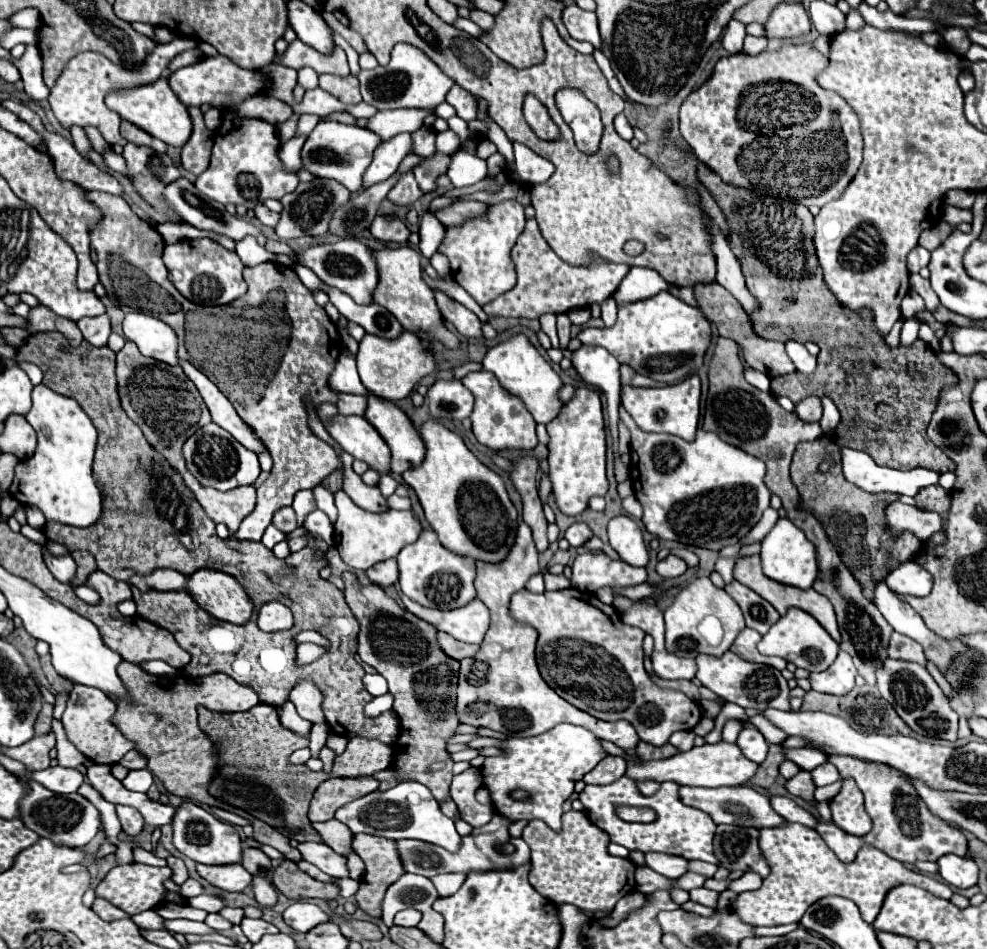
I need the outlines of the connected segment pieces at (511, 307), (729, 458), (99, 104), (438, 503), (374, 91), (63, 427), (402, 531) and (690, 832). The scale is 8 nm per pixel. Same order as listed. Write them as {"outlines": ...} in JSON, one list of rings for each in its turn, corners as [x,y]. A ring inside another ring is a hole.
{"outlines":[[[[535,219],[527,221],[525,231],[513,245],[511,259],[517,271],[517,285],[505,295],[499,295],[491,303],[483,305],[483,311],[487,313],[489,319],[493,317],[539,319],[545,313],[559,315],[573,307],[589,307],[591,303],[601,303],[609,295],[613,295],[613,291],[629,271],[627,265],[605,263],[605,259],[595,259],[585,267],[571,267],[547,245]]],[[[619,405],[619,419],[625,423],[625,427],[629,429],[631,433],[631,483],[633,483],[633,491],[635,491],[635,497],[639,499],[639,503],[643,505],[643,523],[647,527],[649,533],[653,533],[655,537],[661,537],[661,539],[671,539],[671,541],[679,541],[683,545],[697,545],[697,547],[705,547],[705,549],[713,549],[713,551],[719,551],[721,547],[725,545],[733,545],[737,543],[741,537],[745,537],[753,525],[761,519],[761,513],[769,507],[769,497],[771,497],[771,491],[767,489],[763,477],[765,477],[765,463],[741,449],[737,449],[735,445],[729,445],[725,443],[719,435],[711,433],[711,431],[703,431],[703,429],[697,429],[697,437],[695,441],[685,441],[681,437],[675,437],[675,435],[669,435],[669,433],[647,433],[647,431],[641,431],[631,415],[623,409],[623,405]]],[[[175,37],[169,43],[159,44],[149,55],[149,67],[143,67],[139,71],[127,71],[119,65],[113,65],[101,53],[81,53],[69,61],[63,75],[57,79],[57,85],[51,89],[51,95],[49,95],[51,111],[55,113],[55,117],[63,129],[71,129],[73,125],[81,125],[81,127],[91,125],[91,127],[99,129],[99,133],[103,135],[103,139],[109,145],[123,147],[127,143],[127,139],[121,137],[121,133],[119,133],[121,117],[115,111],[107,109],[107,105],[103,103],[105,95],[117,93],[117,91],[129,91],[129,89],[137,89],[137,87],[153,83],[161,77],[163,69],[169,65],[169,61],[179,53],[193,49],[195,45],[197,45],[197,41],[193,41],[189,37]]],[[[429,419],[419,433],[427,447],[425,461],[417,469],[405,471],[403,479],[415,489],[441,545],[475,561],[501,563],[517,537],[517,511],[507,497],[503,479],[485,467],[465,447],[463,439],[439,421]]],[[[397,43],[391,51],[391,61],[385,67],[375,67],[371,71],[359,73],[361,95],[363,101],[381,109],[399,109],[399,107],[415,107],[415,109],[435,109],[445,101],[447,91],[453,81],[419,49],[411,43]]],[[[43,383],[33,387],[33,407],[25,415],[39,437],[33,457],[15,467],[11,495],[23,505],[39,507],[47,521],[59,521],[75,527],[89,527],[103,515],[103,489],[93,475],[93,453],[97,429],[85,415],[83,407],[69,397],[61,397]]],[[[345,491],[335,493],[335,507],[339,511],[335,523],[335,545],[339,539],[339,555],[353,569],[367,570],[377,561],[395,557],[405,545],[415,543],[421,535],[421,523],[413,511],[387,509],[383,513],[371,513],[355,505]]],[[[621,777],[615,783],[605,785],[605,809],[589,809],[591,811],[591,821],[597,823],[599,829],[603,829],[613,843],[619,843],[623,847],[639,849],[643,853],[647,851],[663,851],[671,855],[679,855],[685,859],[701,859],[709,863],[717,863],[713,855],[713,835],[715,835],[715,823],[705,815],[701,809],[689,807],[681,803],[679,795],[679,785],[677,783],[661,783],[661,789],[649,799],[643,797],[635,783],[629,777]],[[647,799],[647,805],[645,805]],[[619,805],[633,805],[633,807],[651,807],[657,813],[657,819],[653,823],[629,823],[619,819],[617,807]]]]}

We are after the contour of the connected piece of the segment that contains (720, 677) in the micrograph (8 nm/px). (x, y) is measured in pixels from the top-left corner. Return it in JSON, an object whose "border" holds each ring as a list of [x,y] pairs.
{"border":[[[725,651],[721,657],[697,655],[695,661],[697,661],[697,667],[699,667],[695,677],[701,681],[701,685],[711,689],[717,697],[723,697],[725,701],[737,703],[743,709],[757,709],[757,711],[761,711],[765,707],[785,709],[785,711],[791,709],[789,707],[787,679],[775,667],[745,661],[739,655],[735,655],[733,651]]]}

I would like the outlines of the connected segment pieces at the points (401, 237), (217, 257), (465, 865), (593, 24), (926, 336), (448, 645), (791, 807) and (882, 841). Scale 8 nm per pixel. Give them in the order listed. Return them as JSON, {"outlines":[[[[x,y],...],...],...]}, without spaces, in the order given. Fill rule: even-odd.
{"outlines":[[[[375,217],[371,227],[369,227],[371,235],[379,241],[395,241],[395,243],[407,243],[411,231],[407,229],[407,225],[397,219],[397,217]]],[[[207,237],[183,239],[167,245],[163,251],[163,261],[169,269],[169,281],[183,297],[197,305],[227,305],[247,291],[247,283],[241,277],[245,265],[241,263],[239,255]]],[[[479,787],[477,793],[475,793],[477,801],[479,803],[485,803],[485,805],[491,805],[493,809],[493,819],[483,825],[483,827],[477,827],[473,829],[473,833],[469,837],[463,837],[463,845],[457,853],[449,853],[445,851],[443,847],[437,847],[437,845],[431,845],[431,843],[421,843],[421,841],[415,841],[415,839],[401,839],[397,841],[397,847],[399,847],[399,855],[401,855],[401,861],[405,863],[405,871],[407,873],[417,873],[417,875],[425,875],[425,877],[435,877],[439,873],[471,873],[471,871],[495,871],[495,869],[509,869],[509,867],[519,867],[519,865],[527,865],[529,863],[529,851],[524,851],[525,841],[521,837],[509,839],[509,825],[513,823],[511,819],[507,819],[505,815],[497,813],[497,809],[493,807],[493,801],[491,801],[491,795],[487,791],[487,787]],[[509,841],[516,848],[515,853],[511,855],[503,855],[503,853],[497,853],[493,849],[493,843],[507,843]]],[[[575,5],[575,9],[563,11],[563,23],[573,39],[589,41],[595,49],[599,49],[599,29],[597,29],[597,15],[591,11],[581,11],[581,7]]],[[[923,323],[923,325],[919,327],[919,339],[929,343],[934,351],[941,351],[940,339],[936,337],[933,329],[931,329],[927,323]]],[[[437,633],[437,639],[439,639],[439,645],[441,649],[453,657],[453,659],[465,659],[465,657],[473,657],[477,651],[479,651],[479,645],[469,645],[469,643],[461,643],[457,639],[453,639],[449,633]]],[[[769,797],[771,801],[771,807],[789,823],[801,823],[801,825],[807,825],[807,827],[815,827],[815,819],[809,811],[805,811],[803,807],[799,807],[793,799],[789,797]]],[[[831,755],[829,761],[839,769],[841,777],[851,777],[857,781],[857,787],[865,795],[867,813],[873,819],[873,829],[863,837],[849,835],[835,825],[827,827],[823,823],[823,839],[837,853],[841,861],[853,861],[863,845],[873,845],[881,849],[883,853],[887,853],[889,857],[903,863],[911,863],[911,865],[915,865],[917,861],[937,861],[945,853],[967,855],[967,839],[961,833],[961,829],[935,817],[927,809],[927,805],[921,803],[919,795],[915,793],[915,789],[909,785],[909,781],[903,775],[899,775],[897,771],[889,767],[863,763],[861,759],[845,757],[845,755]]]]}

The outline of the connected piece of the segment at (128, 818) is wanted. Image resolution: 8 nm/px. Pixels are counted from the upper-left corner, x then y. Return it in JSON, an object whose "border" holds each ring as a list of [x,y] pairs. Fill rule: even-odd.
{"border":[[[117,805],[117,817],[123,825],[123,831],[129,833],[131,837],[139,835],[139,831],[143,829],[143,817],[135,807],[127,807],[127,805]]]}

